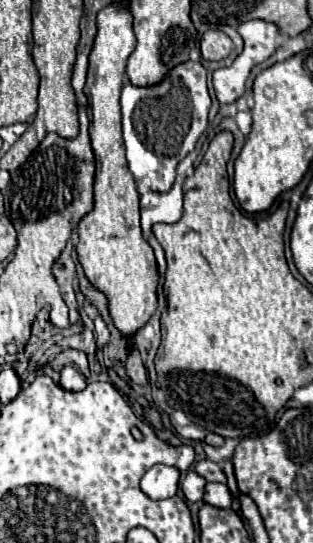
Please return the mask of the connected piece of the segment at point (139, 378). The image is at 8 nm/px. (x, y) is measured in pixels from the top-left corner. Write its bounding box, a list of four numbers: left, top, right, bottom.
[126,352,148,386]

